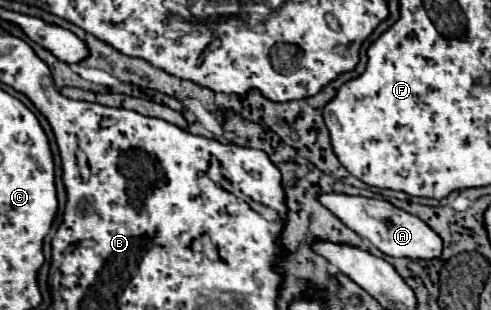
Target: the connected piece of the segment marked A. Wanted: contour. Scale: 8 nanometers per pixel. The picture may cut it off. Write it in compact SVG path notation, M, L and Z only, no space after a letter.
M320 195L322 205L326 205L344 225L348 225L352 231L356 231L362 239L368 239L372 245L376 245L384 255L390 257L408 257L408 259L436 259L442 255L442 239L440 235L430 229L422 219L416 215L402 211L394 207L386 199L366 199L366 197L352 197L352 195Z

